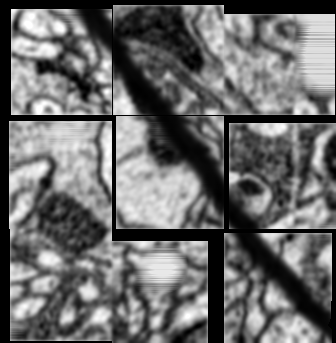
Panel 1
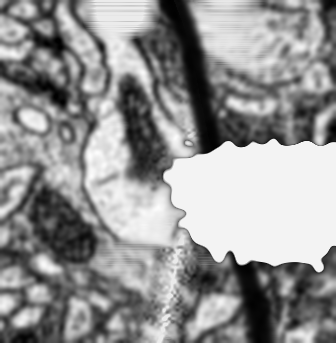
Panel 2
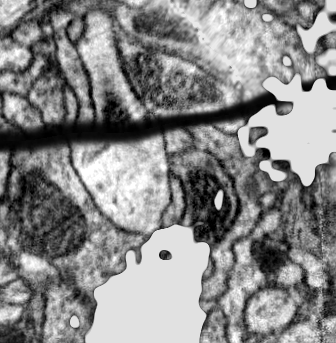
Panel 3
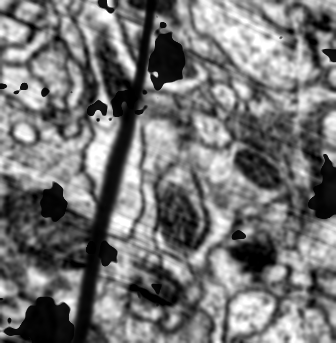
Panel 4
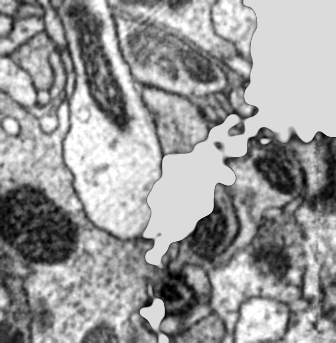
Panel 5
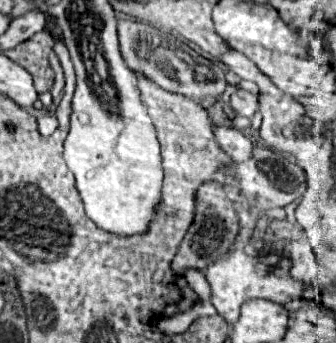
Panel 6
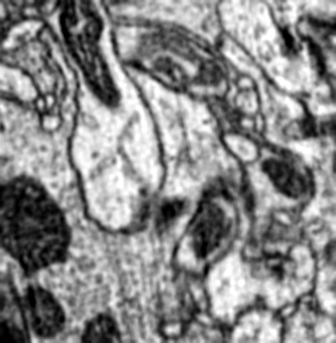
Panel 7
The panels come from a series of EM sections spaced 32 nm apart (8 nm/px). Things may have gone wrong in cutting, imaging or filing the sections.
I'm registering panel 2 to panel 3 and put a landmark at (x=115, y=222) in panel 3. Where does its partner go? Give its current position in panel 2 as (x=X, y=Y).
(x=121, y=239)

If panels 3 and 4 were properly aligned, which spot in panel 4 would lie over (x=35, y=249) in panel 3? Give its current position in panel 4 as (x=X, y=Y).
(x=44, y=262)

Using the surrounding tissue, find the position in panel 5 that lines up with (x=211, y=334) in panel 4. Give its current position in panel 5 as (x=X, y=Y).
(x=222, y=337)

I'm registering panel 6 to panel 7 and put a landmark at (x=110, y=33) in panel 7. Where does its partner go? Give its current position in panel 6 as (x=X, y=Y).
(x=115, y=29)

